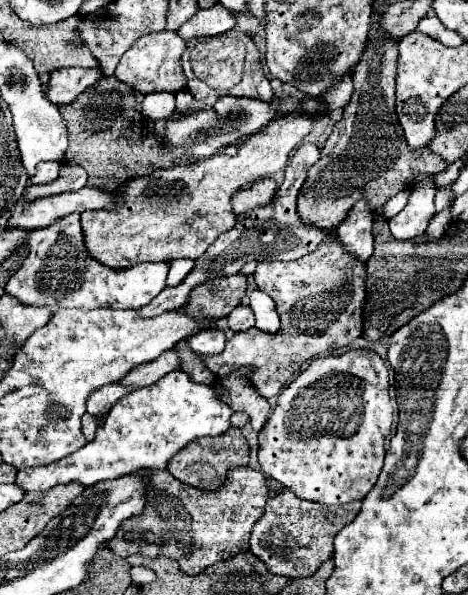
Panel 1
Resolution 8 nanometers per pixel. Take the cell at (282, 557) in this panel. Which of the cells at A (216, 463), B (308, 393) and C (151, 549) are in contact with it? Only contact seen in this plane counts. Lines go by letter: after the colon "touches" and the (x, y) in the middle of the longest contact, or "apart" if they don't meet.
A: apart
B: touches (318, 502)
C: touches (255, 522)

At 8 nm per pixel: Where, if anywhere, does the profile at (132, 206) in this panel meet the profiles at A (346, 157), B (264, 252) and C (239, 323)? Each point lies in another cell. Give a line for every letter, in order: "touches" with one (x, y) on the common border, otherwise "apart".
A: touches (353, 90)
B: touches (217, 237)
C: apart

